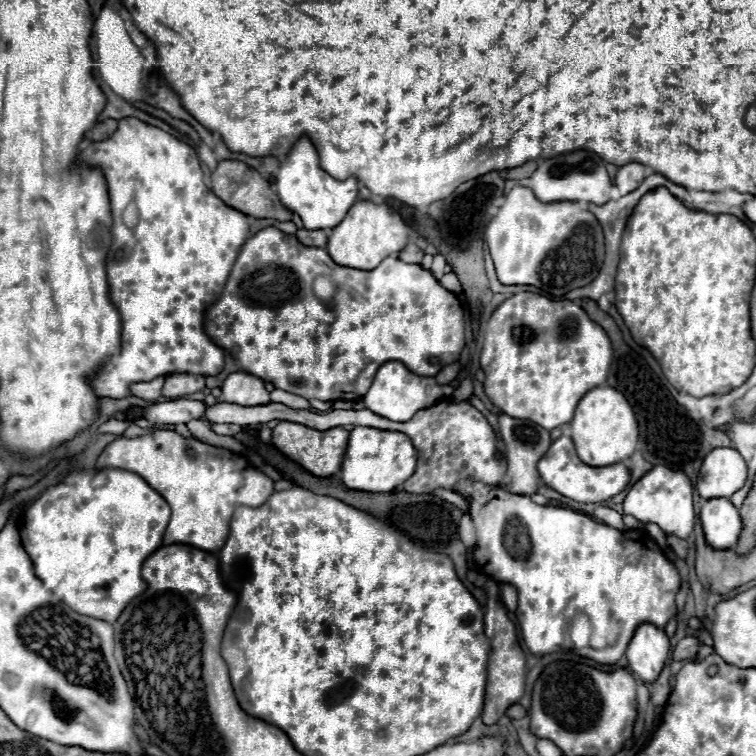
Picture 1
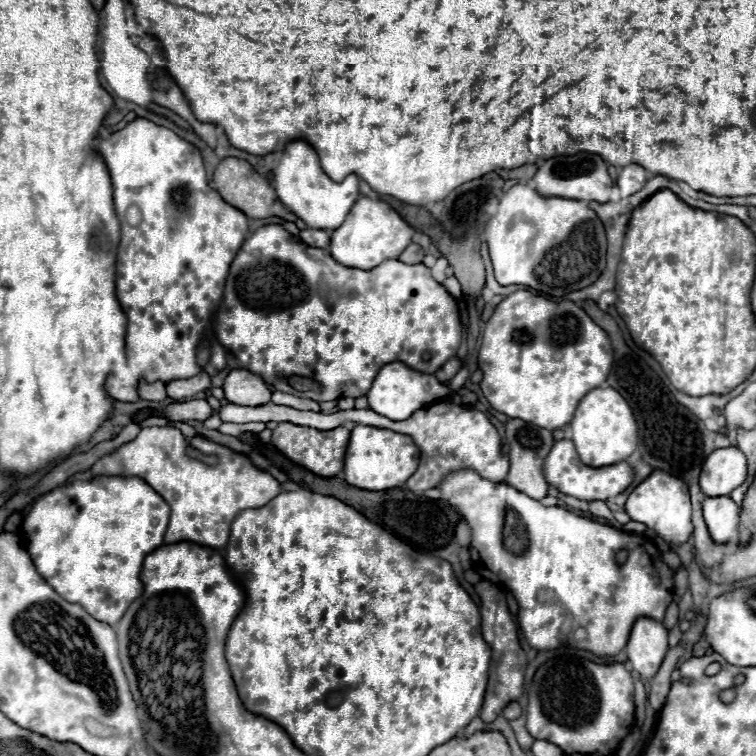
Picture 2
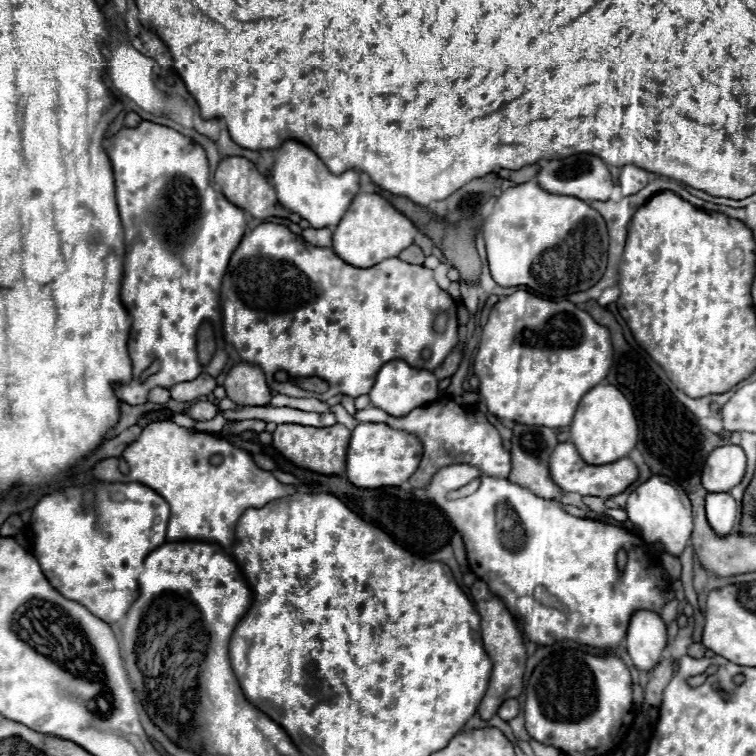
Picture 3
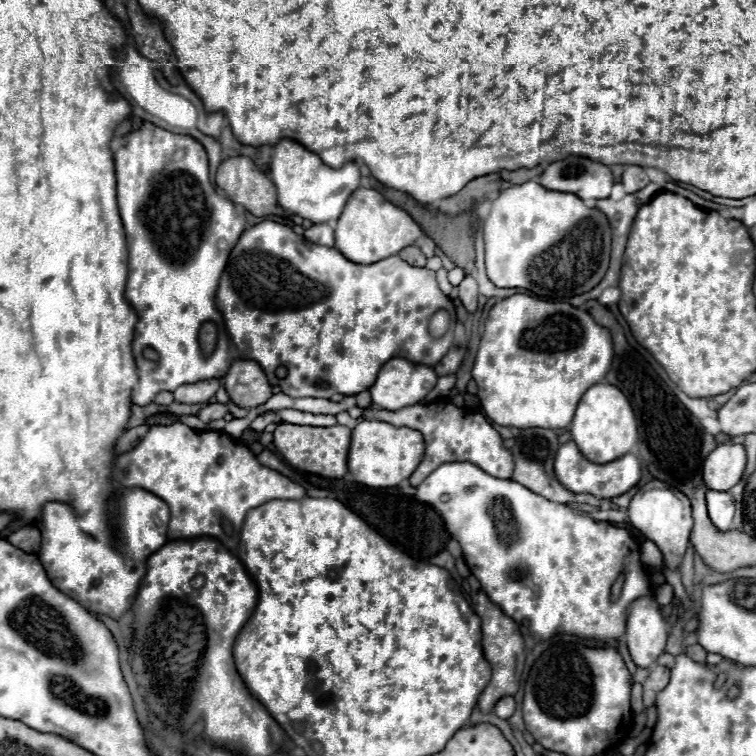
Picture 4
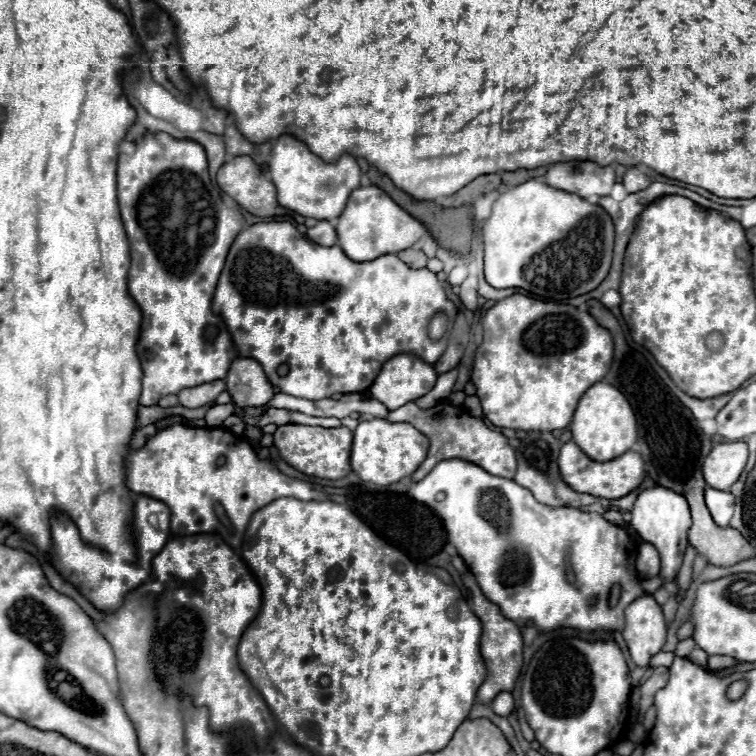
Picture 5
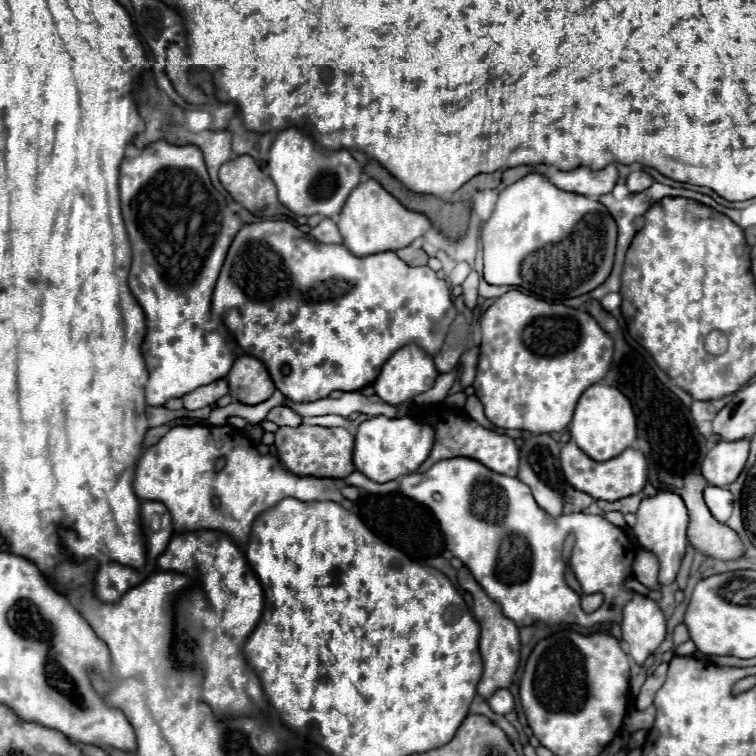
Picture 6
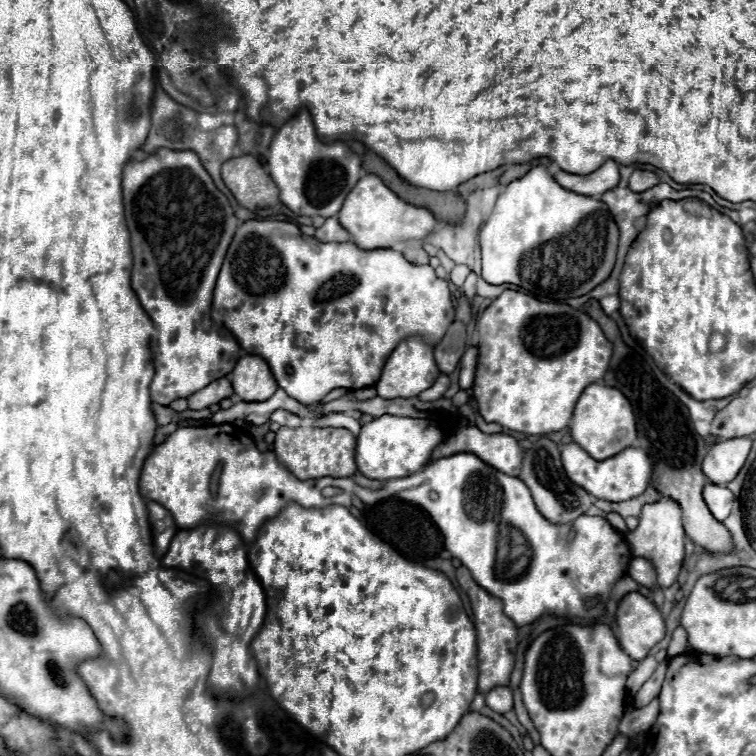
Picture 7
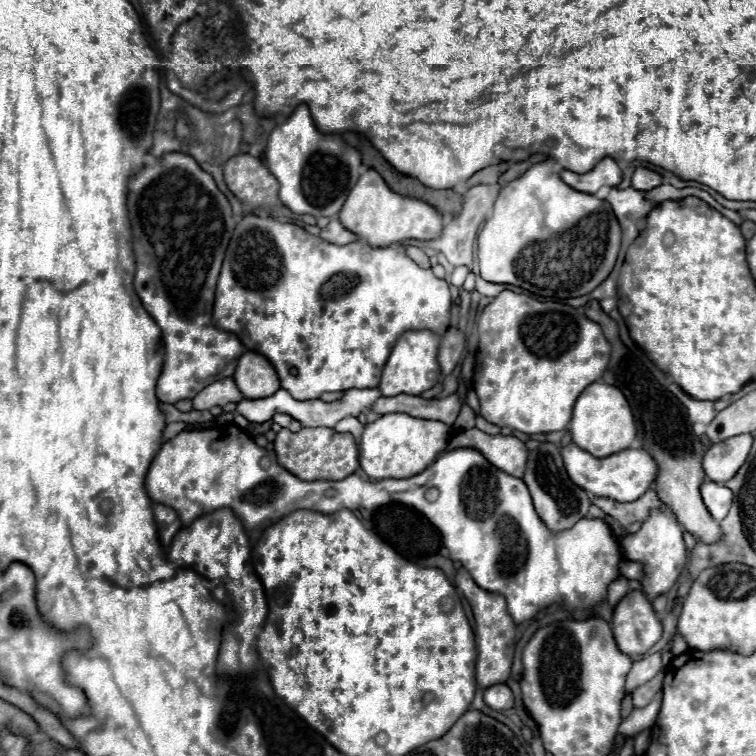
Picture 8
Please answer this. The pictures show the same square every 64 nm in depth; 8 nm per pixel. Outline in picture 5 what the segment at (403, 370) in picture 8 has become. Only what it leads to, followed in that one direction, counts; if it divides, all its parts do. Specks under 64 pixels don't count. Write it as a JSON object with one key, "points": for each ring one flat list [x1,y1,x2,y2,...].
{"points":[[398,354,382,366,378,378,370,386,370,394,388,410,396,410,428,394,434,388,436,378,438,374,432,364,426,364,412,354]]}

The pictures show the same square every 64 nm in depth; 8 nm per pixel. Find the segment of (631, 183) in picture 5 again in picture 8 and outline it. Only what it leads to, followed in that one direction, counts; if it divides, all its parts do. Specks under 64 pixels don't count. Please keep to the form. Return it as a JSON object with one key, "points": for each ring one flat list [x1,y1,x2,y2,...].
{"points":[[638,168,632,176,632,188,634,190,652,190,660,184,662,184,660,174,656,174,652,170,646,170,646,168]]}

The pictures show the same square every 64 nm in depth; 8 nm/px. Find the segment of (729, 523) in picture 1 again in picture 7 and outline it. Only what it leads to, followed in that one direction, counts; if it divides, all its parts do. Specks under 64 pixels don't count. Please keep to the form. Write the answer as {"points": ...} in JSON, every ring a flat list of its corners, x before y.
{"points":[[706,484,704,486,704,500,706,500,706,504,708,504,708,508,716,520,722,522,730,516,734,496,728,488,718,486,718,484]]}

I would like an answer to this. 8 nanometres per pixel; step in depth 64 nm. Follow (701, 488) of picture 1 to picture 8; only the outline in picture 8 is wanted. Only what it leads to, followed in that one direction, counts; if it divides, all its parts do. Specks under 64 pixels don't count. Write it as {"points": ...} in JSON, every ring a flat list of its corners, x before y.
{"points":[[752,434,746,436,732,436,730,440,722,440,712,444,712,448,704,454,704,472,706,478,712,482,728,482,736,476,738,468,744,464,750,448,752,448]]}

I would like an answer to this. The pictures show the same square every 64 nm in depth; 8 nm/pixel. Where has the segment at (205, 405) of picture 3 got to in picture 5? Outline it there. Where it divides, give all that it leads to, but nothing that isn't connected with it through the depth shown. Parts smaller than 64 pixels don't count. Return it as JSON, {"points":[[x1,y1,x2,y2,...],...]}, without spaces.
{"points":[[214,404,214,406,206,412,204,420,206,420,208,426,220,426,220,424,222,424,228,416,232,416,236,410,240,410,240,408,234,406,234,404]]}

